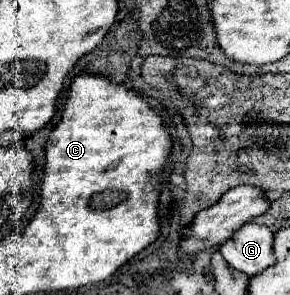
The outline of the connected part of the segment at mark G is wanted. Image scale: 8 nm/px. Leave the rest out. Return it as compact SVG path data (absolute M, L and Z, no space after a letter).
M248 221L218 251L234 269L256 275L274 263L272 239L274 235L266 225Z

